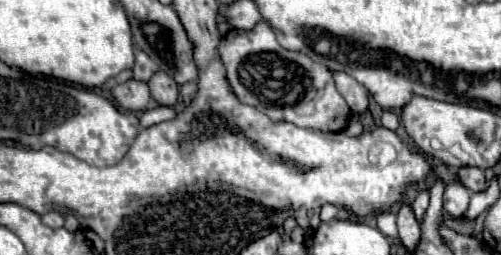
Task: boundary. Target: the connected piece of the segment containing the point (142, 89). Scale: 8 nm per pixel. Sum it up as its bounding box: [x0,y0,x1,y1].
[110,79,150,111]

